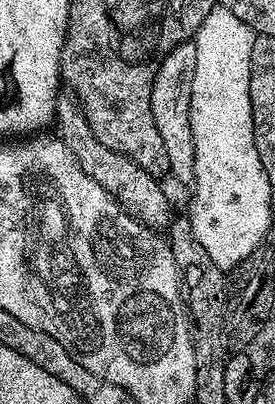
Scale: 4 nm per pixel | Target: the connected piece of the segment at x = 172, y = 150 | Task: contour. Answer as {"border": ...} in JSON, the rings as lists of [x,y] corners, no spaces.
{"border":[[[194,42],[178,43],[166,57],[159,62],[153,81],[151,108],[153,125],[161,133],[165,154],[169,157],[170,174],[176,175],[187,185],[195,182],[195,150],[191,132],[191,94],[193,93],[193,73],[197,73],[197,49]]]}

